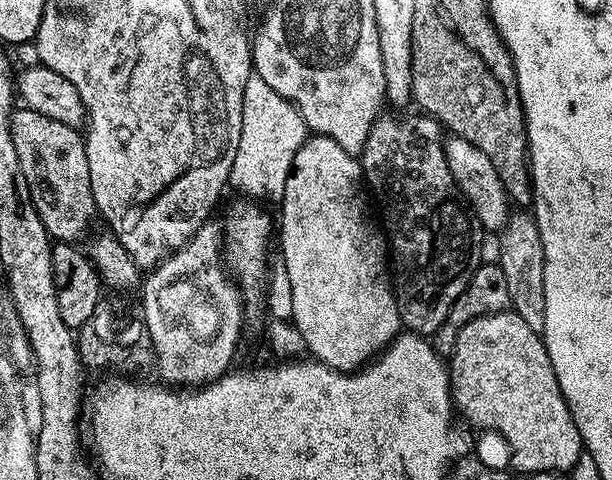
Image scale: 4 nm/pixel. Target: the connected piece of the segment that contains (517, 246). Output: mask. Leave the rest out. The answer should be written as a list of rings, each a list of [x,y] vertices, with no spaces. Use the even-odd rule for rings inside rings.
[[[512,215],[498,240],[497,263],[504,271],[508,283],[512,311],[524,319],[535,332],[542,333],[545,324],[544,250],[534,219],[530,215]]]

